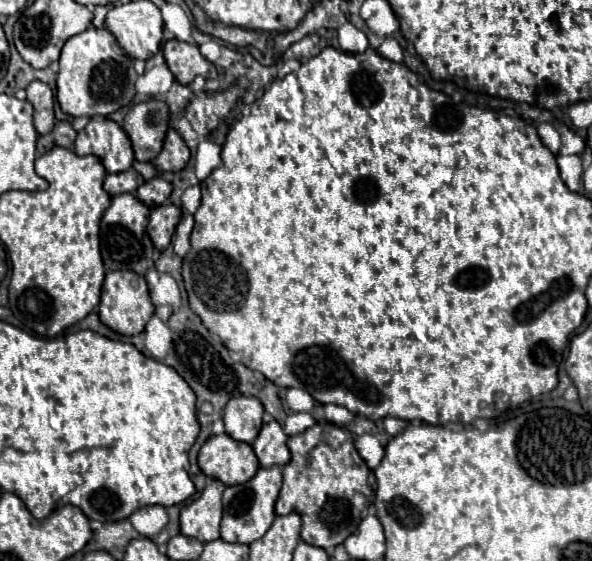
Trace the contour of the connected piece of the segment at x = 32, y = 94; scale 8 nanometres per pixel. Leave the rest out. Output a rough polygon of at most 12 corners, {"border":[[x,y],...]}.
{"border":[[34,80],[26,88],[34,126],[46,134],[54,126],[54,94]]}

